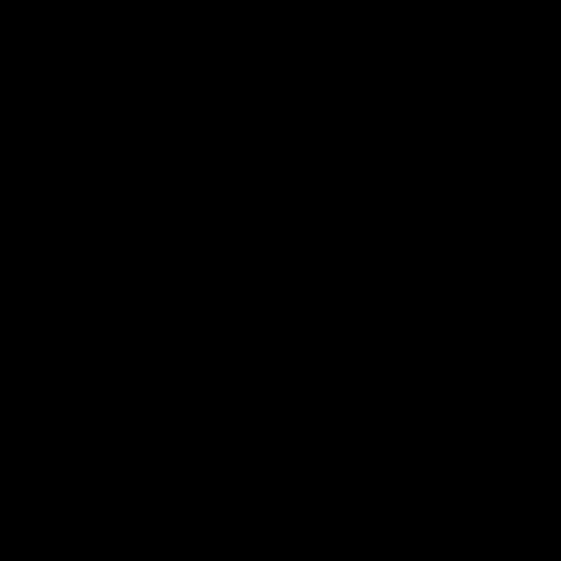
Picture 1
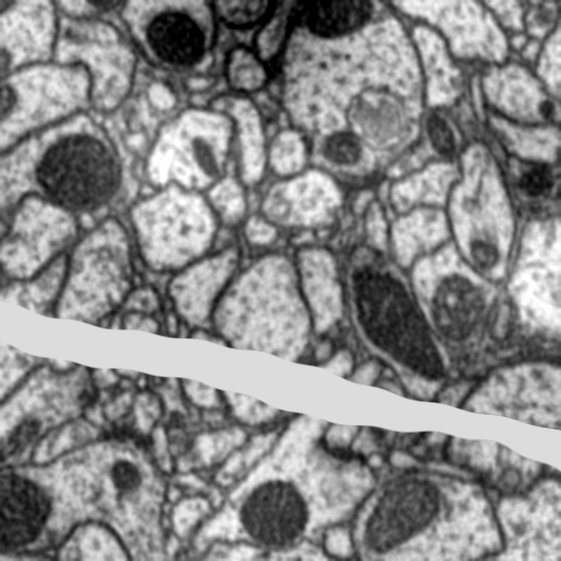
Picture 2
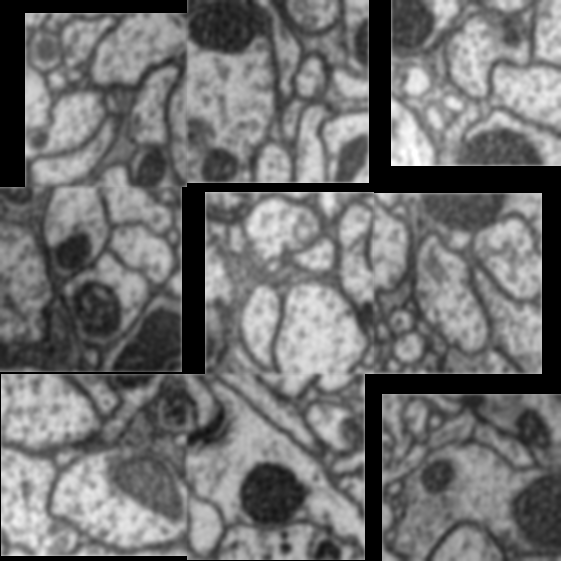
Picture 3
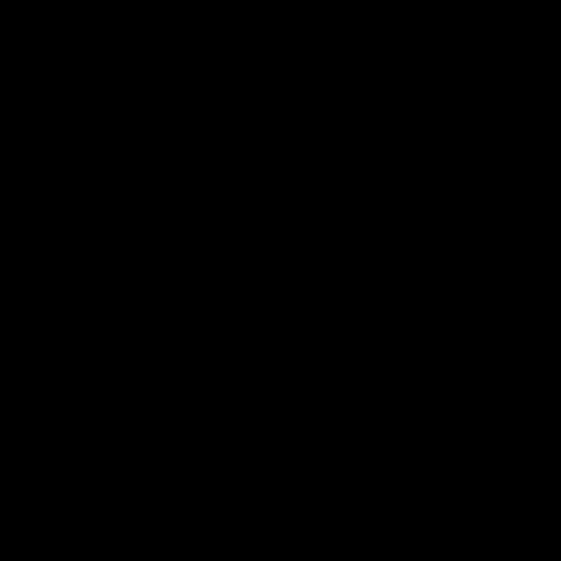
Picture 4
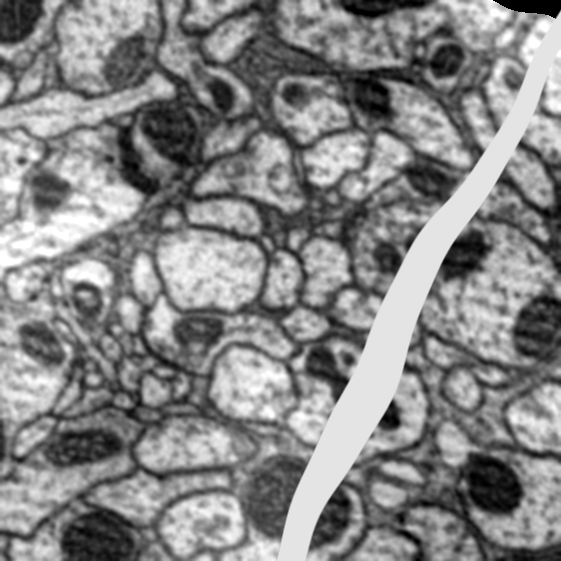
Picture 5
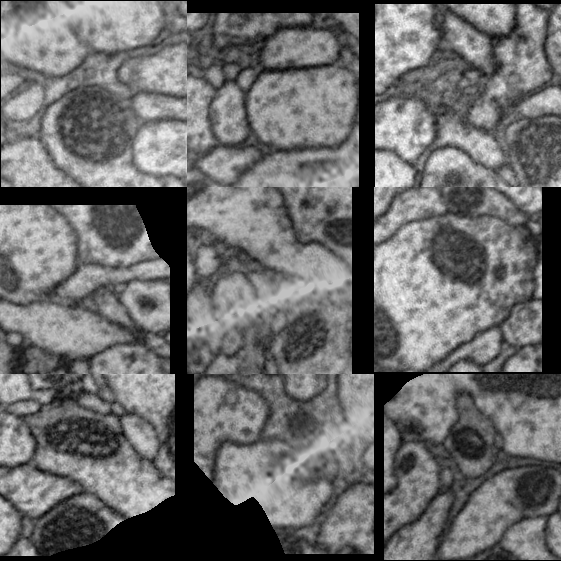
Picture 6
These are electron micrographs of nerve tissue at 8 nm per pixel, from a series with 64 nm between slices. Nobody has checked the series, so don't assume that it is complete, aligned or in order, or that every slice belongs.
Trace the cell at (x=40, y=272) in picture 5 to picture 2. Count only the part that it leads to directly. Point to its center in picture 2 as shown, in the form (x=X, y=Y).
(x=189, y=513)

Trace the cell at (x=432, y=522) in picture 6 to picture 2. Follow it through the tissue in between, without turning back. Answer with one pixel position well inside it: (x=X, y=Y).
(x=545, y=145)

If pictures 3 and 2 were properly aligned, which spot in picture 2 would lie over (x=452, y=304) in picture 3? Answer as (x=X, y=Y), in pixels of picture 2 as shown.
(x=94, y=283)

